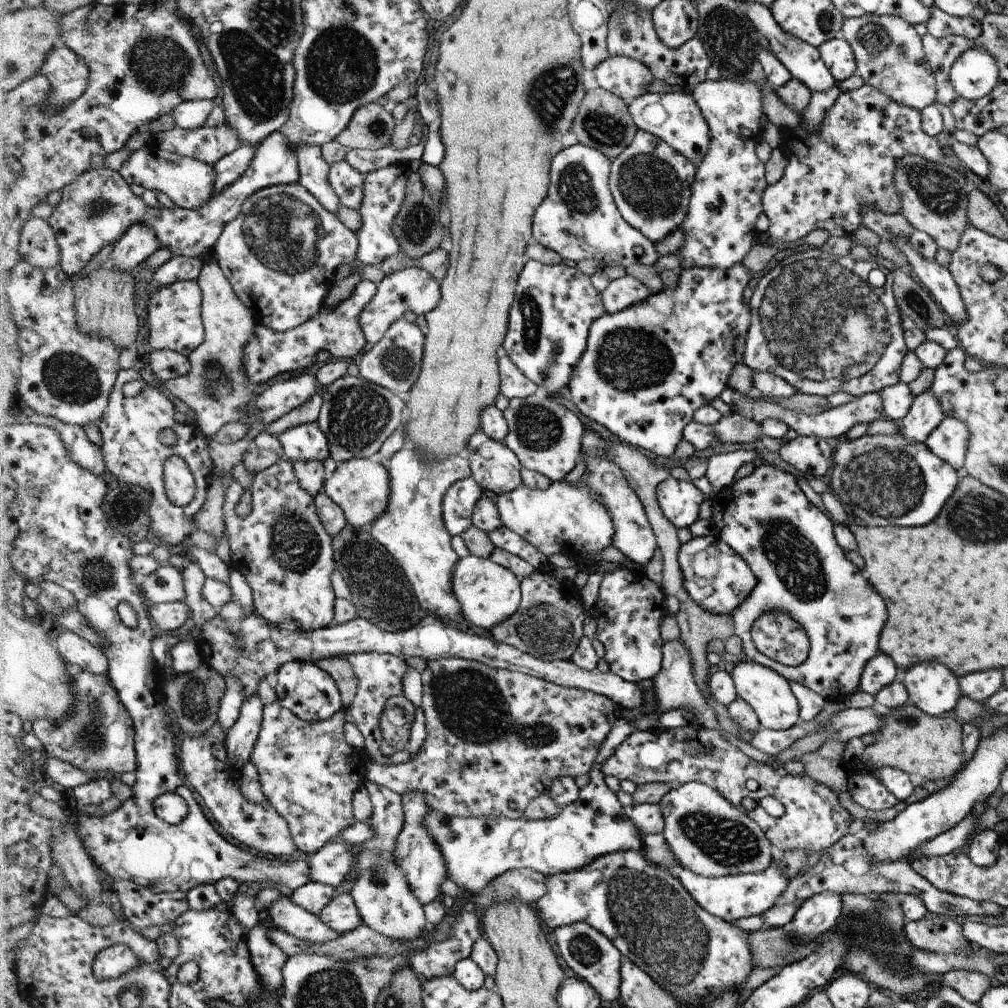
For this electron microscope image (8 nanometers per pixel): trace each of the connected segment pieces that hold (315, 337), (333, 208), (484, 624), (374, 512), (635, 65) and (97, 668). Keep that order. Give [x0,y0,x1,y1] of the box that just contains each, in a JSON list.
[[245,278,377,387],[294,145,341,215],[453,555,522,633],[323,458,391,529],[593,56,654,104],[56,630,111,674]]

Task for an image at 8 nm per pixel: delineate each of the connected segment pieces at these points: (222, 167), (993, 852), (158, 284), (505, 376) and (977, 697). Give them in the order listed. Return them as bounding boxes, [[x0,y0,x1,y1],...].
[[214,143,258,197],[965,829,1002,867],[150,255,206,294],[499,355,537,400],[959,669,1003,703]]

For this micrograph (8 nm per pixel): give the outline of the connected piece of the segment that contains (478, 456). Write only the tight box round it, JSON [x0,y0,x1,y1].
[461,428,523,495]

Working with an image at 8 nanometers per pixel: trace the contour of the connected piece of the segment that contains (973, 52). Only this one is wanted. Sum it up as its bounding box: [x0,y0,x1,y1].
[949,49,998,100]

